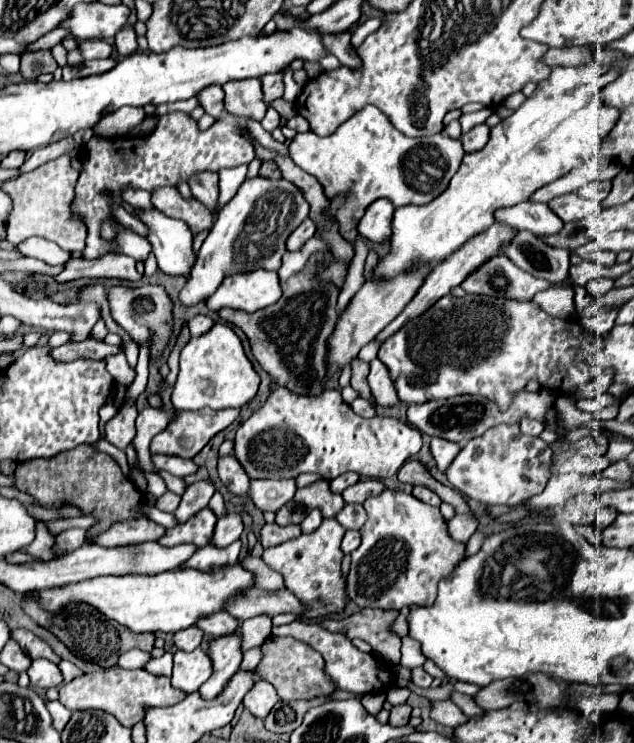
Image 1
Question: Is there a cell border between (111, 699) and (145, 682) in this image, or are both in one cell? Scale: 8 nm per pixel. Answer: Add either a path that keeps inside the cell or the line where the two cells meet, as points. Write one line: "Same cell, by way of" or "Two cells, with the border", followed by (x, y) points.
Same cell, by way of (129, 691)

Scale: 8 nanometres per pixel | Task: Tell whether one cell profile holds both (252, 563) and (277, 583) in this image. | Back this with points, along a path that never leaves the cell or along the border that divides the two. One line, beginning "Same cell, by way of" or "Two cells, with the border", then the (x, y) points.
Same cell, by way of (265, 575)

